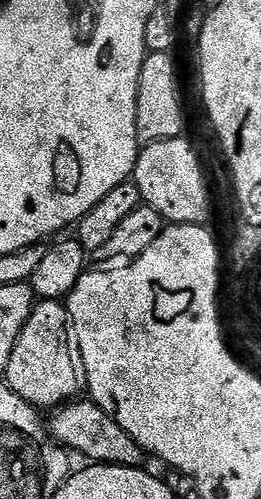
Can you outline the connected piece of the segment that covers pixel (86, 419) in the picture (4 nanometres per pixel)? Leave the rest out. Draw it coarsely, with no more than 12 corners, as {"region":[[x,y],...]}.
{"region":[[95,401],[49,414],[50,436],[87,462],[137,469],[144,451]]}

